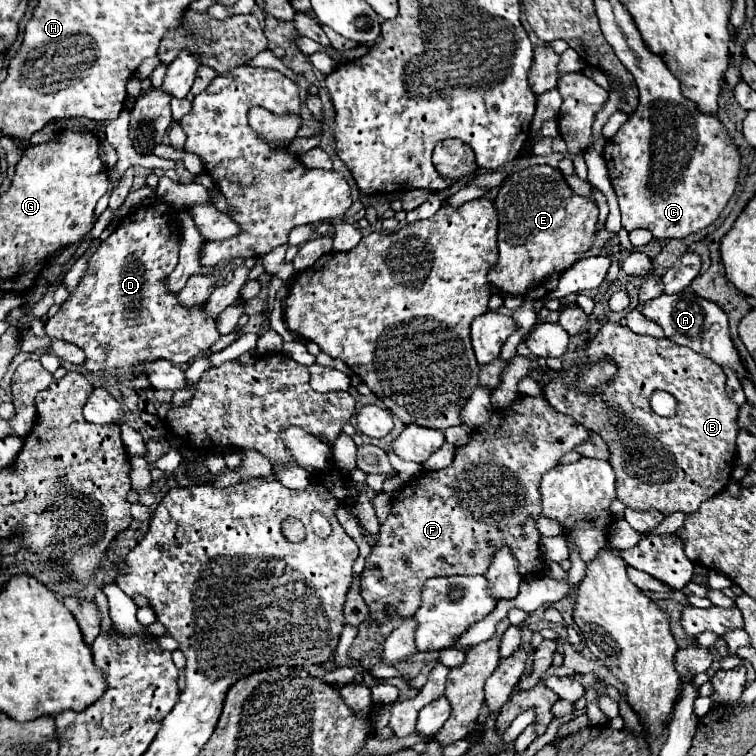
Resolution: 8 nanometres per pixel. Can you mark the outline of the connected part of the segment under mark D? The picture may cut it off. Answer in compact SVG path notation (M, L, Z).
M165 206L163 216L146 214L141 207L128 218L121 220L111 236L107 236L97 252L89 258L87 270L75 288L75 292L61 304L59 312L51 320L51 328L45 328L49 338L63 338L79 346L85 354L85 368L91 372L111 372L111 374L131 374L133 366L149 360L169 360L173 364L183 364L189 358L209 350L211 344L219 340L215 320L207 314L205 306L185 308L179 304L177 296L167 288L167 276L177 266L177 222L169 218L169 208Z

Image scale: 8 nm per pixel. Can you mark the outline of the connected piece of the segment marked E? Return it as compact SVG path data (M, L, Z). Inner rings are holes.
M535 164L507 176L497 188L493 204L499 216L499 258L497 264L489 268L487 280L501 294L527 296L553 272L571 268L595 244L597 204L591 198L577 196L567 186L563 174L547 164Z

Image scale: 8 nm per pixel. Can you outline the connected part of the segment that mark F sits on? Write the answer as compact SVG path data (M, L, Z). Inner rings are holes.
M521 396L511 408L495 410L487 424L473 430L469 444L455 450L455 460L447 468L423 472L419 478L405 482L393 496L391 514L381 524L379 544L371 550L371 556L365 558L361 594L371 610L371 618L375 622L383 622L385 606L393 606L403 618L415 614L421 604L421 588L425 586L425 580L455 574L485 574L491 554L501 546L509 546L513 550L523 576L541 574L545 562L539 552L541 534L535 526L541 516L541 476L555 468L563 454L571 452L589 436L589 428L565 414L555 412L543 396Z

